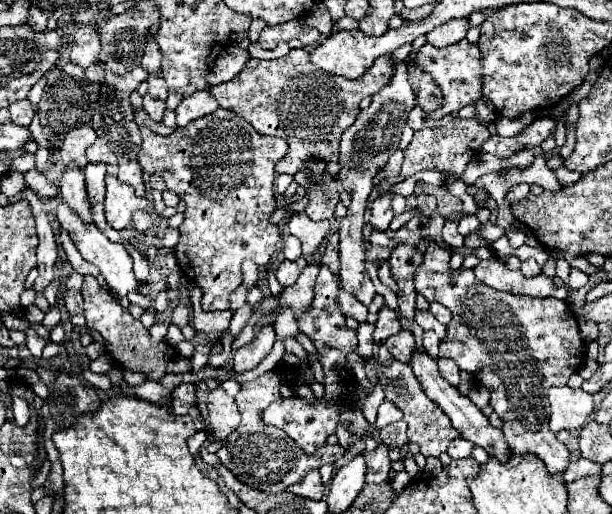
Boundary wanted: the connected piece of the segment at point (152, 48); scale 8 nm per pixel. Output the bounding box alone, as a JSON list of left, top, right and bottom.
[141,43,163,75]

